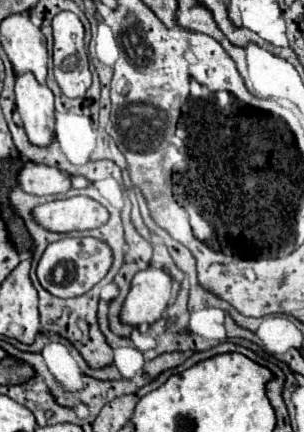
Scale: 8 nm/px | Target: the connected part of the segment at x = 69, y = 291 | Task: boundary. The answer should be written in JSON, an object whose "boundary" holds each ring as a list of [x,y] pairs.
{"boundary":[[[63,238],[47,246],[39,264],[37,278],[45,290],[59,298],[75,298],[89,292],[111,268],[111,248],[97,238]]]}

